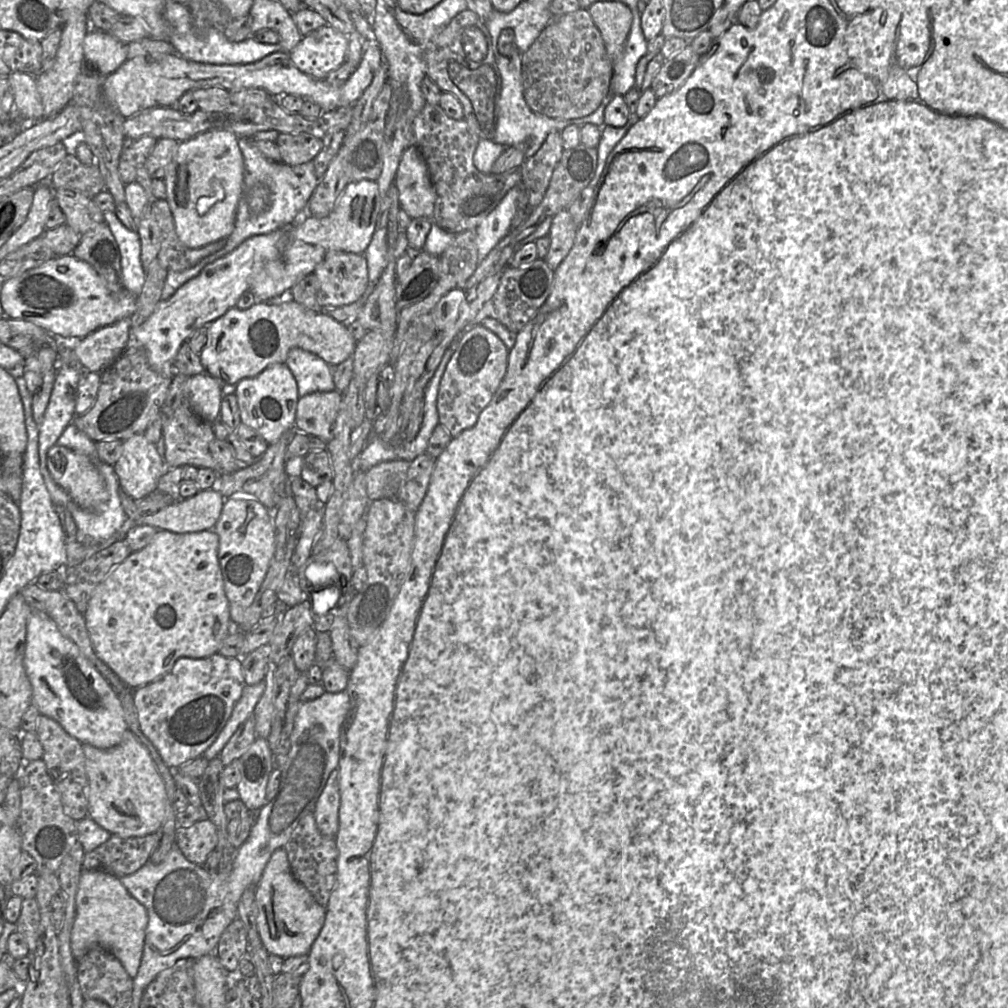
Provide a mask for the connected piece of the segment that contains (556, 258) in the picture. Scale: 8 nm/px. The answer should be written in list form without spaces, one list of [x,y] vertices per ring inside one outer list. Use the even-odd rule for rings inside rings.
[[[564,209],[553,216],[548,234],[550,246],[544,258],[546,264],[555,271],[573,247],[578,227],[569,211]]]

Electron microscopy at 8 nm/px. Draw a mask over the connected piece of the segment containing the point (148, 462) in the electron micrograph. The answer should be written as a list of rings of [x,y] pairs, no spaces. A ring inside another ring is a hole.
[[[144,433],[123,441],[122,452],[114,468],[121,489],[133,499],[158,490],[160,477],[170,469]]]

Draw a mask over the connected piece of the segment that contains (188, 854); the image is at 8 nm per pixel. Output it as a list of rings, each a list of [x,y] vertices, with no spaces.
[[[208,818],[188,827],[177,826],[175,844],[185,858],[197,865],[204,865],[208,855],[216,849],[217,830]]]

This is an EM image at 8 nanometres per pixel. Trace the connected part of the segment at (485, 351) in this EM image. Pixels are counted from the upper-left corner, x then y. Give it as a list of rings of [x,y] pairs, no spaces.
[[[483,325],[469,326],[463,332],[446,366],[437,397],[439,424],[452,438],[476,424],[506,374],[508,356],[509,350],[502,340]]]

